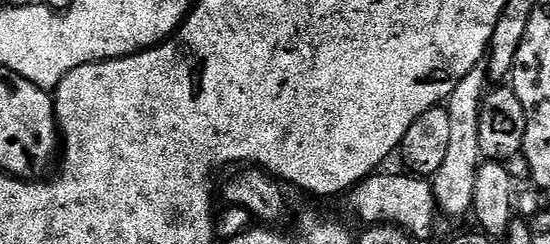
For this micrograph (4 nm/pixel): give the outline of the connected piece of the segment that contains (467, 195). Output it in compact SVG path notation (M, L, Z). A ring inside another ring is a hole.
M477 66L470 70L454 86L448 95L446 107L450 114L450 146L446 150L446 158L442 166L430 177L436 207L441 213L448 216L468 216L474 202L474 178L478 178L478 170L482 163L480 147L478 146L478 122L480 121L480 105L484 103L486 87L489 83L488 69Z

